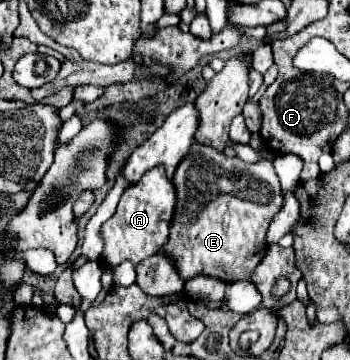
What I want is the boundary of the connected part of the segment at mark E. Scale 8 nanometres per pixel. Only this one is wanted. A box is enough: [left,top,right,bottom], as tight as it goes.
[161,141,283,283]

